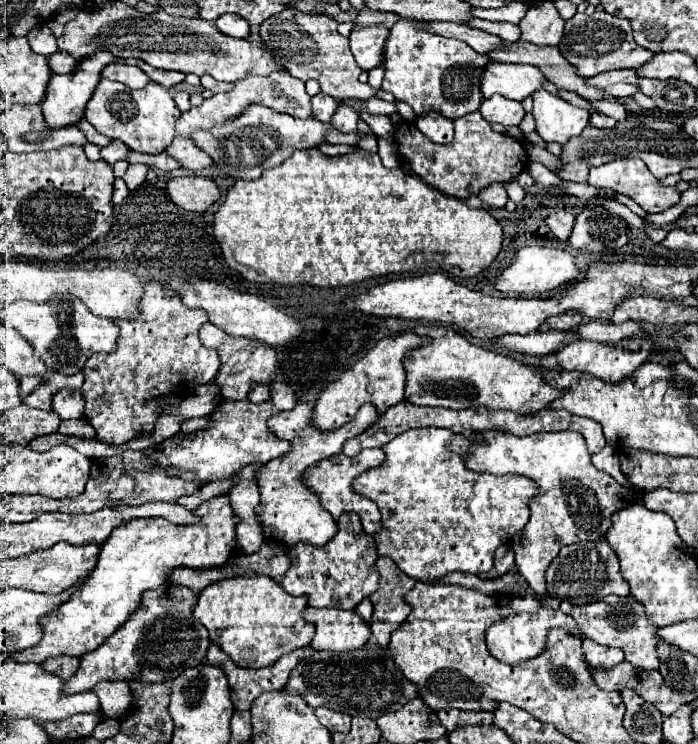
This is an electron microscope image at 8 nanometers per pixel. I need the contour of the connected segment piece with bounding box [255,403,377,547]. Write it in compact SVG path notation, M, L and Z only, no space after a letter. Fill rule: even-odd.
M299 403L291 411L277 413L275 417L271 417L267 421L273 435L291 443L291 451L279 459L265 463L255 473L255 481L259 487L259 495L261 495L261 501L255 509L259 523L265 531L265 535L271 535L285 545L295 545L299 541L307 541L307 543L321 547L337 533L337 525L335 525L333 517L329 513L325 513L325 509L321 509L321 505L319 505L319 499L311 491L307 491L307 487L301 481L301 475L307 467L319 463L331 455L341 453L341 447L347 439L363 433L367 427L371 427L377 421L375 407L365 405L359 409L357 417L349 425L335 429L335 431L321 433L319 429L315 429L311 425L311 413L313 413L313 403Z

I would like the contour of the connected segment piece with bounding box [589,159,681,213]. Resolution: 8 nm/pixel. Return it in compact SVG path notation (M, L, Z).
M617 159L601 167L593 167L593 171L589 171L589 185L601 187L601 189L613 189L615 193L627 195L633 201L637 201L647 213L663 213L665 209L681 201L681 191L677 191L677 187L663 187L651 175L651 171L645 167L641 159Z

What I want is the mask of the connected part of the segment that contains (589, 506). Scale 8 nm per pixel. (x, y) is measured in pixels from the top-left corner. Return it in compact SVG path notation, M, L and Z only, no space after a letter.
M487 429L471 435L455 433L447 445L465 459L465 467L471 471L495 475L513 473L535 481L537 495L529 503L531 517L523 531L513 537L513 551L517 571L537 595L545 595L545 571L561 547L605 537L611 527L609 517L637 501L611 475L593 467L585 439L577 431L513 435L501 429Z

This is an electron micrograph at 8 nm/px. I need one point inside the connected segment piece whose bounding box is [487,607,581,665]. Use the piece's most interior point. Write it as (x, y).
(514, 640)

